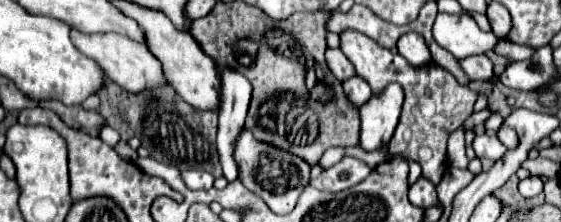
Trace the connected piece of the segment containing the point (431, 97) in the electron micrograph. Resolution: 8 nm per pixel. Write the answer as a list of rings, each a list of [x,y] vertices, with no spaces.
[[[346,30],[340,34],[340,38],[342,38],[342,52],[354,64],[358,76],[362,76],[370,84],[374,94],[380,94],[388,82],[398,82],[402,86],[404,106],[398,128],[390,142],[390,154],[392,156],[398,154],[418,162],[422,166],[422,176],[430,180],[434,186],[438,186],[444,176],[444,170],[448,168],[446,158],[448,136],[456,128],[460,128],[462,122],[472,114],[478,94],[466,86],[460,86],[456,78],[436,62],[428,62],[416,68],[408,64],[408,60],[402,58],[400,54],[392,54],[390,50],[380,48],[378,44],[374,44],[374,40],[356,30]]]

